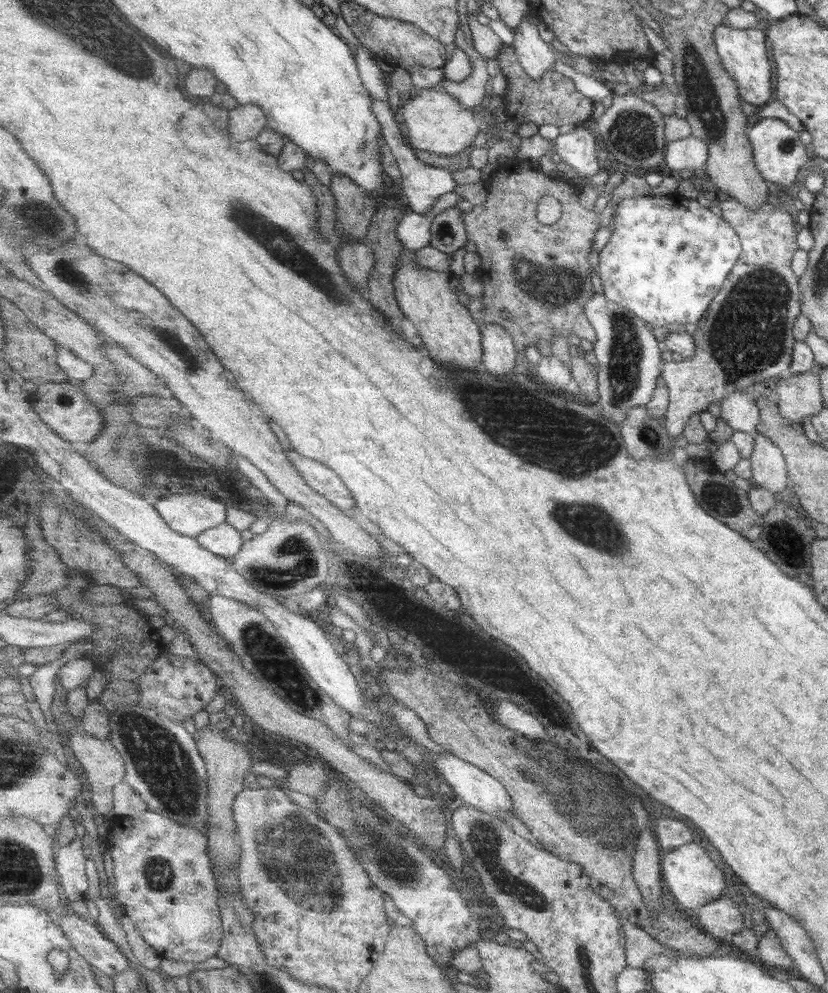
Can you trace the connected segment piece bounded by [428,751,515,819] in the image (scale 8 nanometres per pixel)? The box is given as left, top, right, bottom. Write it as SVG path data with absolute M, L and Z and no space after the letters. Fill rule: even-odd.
M428 751L430 762L435 764L445 779L453 787L456 794L468 805L478 807L481 811L488 812L489 815L500 817L503 819L505 815L515 815L514 801L509 790L503 782L492 776L489 772L482 770L479 766L472 764L466 760L462 760L460 756L456 756L454 752L446 751L445 754L432 754Z

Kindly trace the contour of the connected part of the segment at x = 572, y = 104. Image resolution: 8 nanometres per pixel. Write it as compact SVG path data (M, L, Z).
M514 45L503 49L497 60L500 69L509 76L509 81L511 82L509 94L504 98L508 110L507 113L513 121L514 128L520 124L527 123L524 122L524 118L538 126L550 124L556 127L564 125L576 125L579 127L592 119L596 103L588 96L584 96L576 88L576 82L573 79L552 69L543 76L542 80L536 80L524 68L523 61L519 59L519 52Z

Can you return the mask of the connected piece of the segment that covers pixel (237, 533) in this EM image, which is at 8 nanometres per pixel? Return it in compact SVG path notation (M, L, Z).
M228 522L207 530L197 539L204 548L231 559L243 549L246 542L242 531Z

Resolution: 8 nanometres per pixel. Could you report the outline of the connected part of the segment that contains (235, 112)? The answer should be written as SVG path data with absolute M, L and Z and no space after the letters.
M242 105L232 110L232 138L236 143L257 140L269 127L267 113L261 105Z

